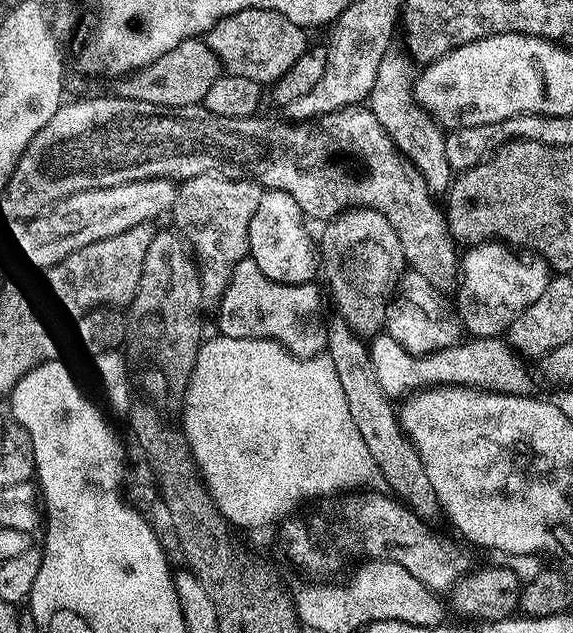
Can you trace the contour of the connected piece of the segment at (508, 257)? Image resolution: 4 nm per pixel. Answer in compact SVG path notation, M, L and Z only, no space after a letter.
M479 243L472 246L475 248L461 259L461 287L463 283L464 293L471 295L473 302L479 303L479 307L472 309L471 315L476 319L478 334L483 337L492 334L490 319L499 329L505 329L547 288L549 271L542 262L526 263L503 246L499 243Z

